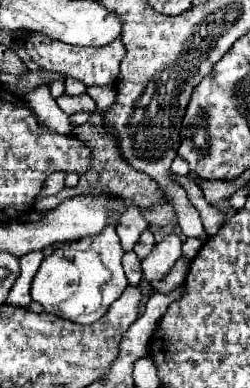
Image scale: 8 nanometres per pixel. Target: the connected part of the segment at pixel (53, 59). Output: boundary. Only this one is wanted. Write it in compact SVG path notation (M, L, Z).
M26 33L24 47L26 47L26 53L32 57L32 61L40 69L56 73L60 77L70 75L70 77L82 81L86 87L114 83L118 79L120 61L124 57L124 45L122 45L120 37L114 39L114 43L108 43L108 45L102 45L102 47L76 47L76 45L68 45L68 43L62 43L62 41L54 41L48 35L42 35L42 33Z

